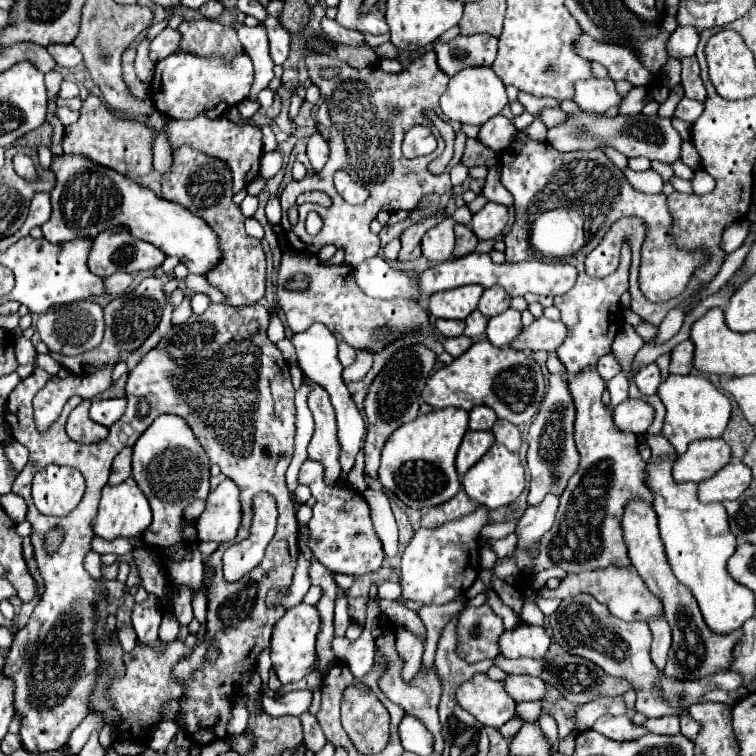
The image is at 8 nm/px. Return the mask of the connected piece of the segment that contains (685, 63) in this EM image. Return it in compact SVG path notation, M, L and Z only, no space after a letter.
M696 56L682 58L680 62L682 62L682 86L684 86L686 96L704 102L706 100L706 88L700 80L700 66L698 66Z

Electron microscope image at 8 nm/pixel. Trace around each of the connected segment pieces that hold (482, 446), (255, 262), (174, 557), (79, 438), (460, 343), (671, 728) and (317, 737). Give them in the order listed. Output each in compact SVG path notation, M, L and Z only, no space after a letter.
M468 430L464 434L464 440L458 448L458 456L456 456L456 470L458 476L464 476L468 468L472 468L494 444L494 434L492 432L474 432Z
M184 146L184 148L176 150L176 154L174 154L172 172L164 174L162 194L164 194L166 200L182 204L192 214L204 218L216 230L216 234L220 236L220 248L222 248L224 256L220 260L220 264L212 272L208 272L208 280L210 280L210 284L218 286L228 296L226 304L230 304L230 306L248 306L248 304L256 304L258 300L262 300L264 290L266 290L266 256L264 256L264 250L262 250L260 242L244 232L244 216L242 216L240 208L232 202L234 192L232 192L232 174L228 172L228 166L222 160L204 156L202 152Z
M174 414L158 416L152 426L138 438L134 444L134 460L132 460L134 480L150 502L154 520L142 534L144 544L170 548L174 546L174 554L164 554L164 566L180 562L188 554L188 544L182 538L182 522L184 508L192 502L192 498L206 500L210 494L210 460L196 440L192 428L184 418Z
M82 400L82 404L78 404L68 416L68 420L72 422L70 432L74 442L102 442L108 436L106 426L100 426L90 420L88 408L90 408L90 400Z
M468 336L440 338L440 340L442 340L442 344L444 344L446 352L448 352L448 354L452 354L454 358L458 358L460 354L464 354L464 352L466 352L466 348L470 348L470 346L472 346L472 338L468 338Z
M678 716L650 718L642 726L648 728L648 732L654 732L654 734L678 734L680 732L680 720L678 720Z
M304 712L300 716L300 720L302 720L302 728L304 728L304 744L306 744L306 748L312 750L314 754L318 754L324 748L326 740L324 740L324 732L320 732L316 716L312 716L310 712Z

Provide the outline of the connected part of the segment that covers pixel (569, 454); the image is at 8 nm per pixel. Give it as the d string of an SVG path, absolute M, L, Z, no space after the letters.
M550 374L548 392L544 402L528 430L528 468L530 468L530 492L528 492L528 506L536 506L542 502L546 494L560 496L576 472L580 456L574 444L574 420L576 420L576 406L568 390L566 376Z

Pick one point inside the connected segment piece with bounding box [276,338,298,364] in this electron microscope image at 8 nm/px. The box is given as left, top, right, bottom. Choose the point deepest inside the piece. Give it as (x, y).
(288, 351)

